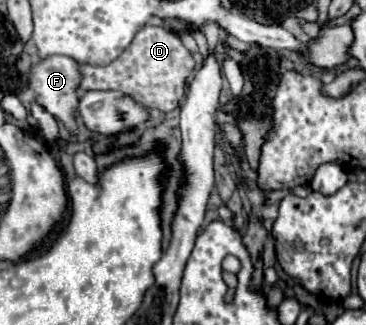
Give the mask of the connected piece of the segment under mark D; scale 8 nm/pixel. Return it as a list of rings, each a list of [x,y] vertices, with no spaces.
[[[145,25],[135,35],[133,43],[109,65],[93,67],[93,65],[79,65],[81,71],[81,91],[99,89],[99,91],[121,91],[135,99],[137,103],[159,109],[159,111],[173,111],[181,105],[185,97],[185,83],[187,77],[193,75],[193,57],[181,43],[179,35],[165,27],[151,27]]]

